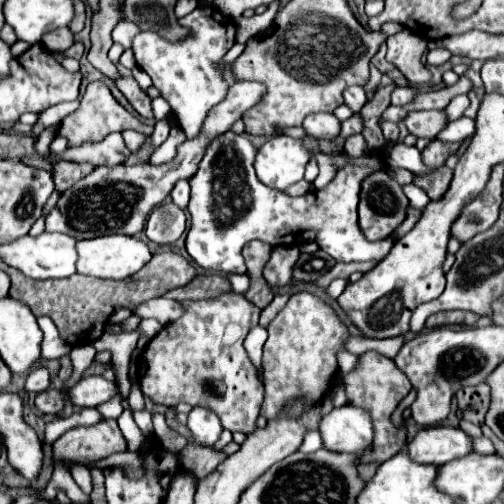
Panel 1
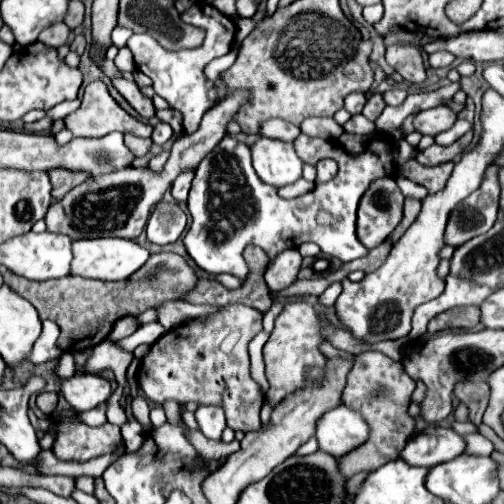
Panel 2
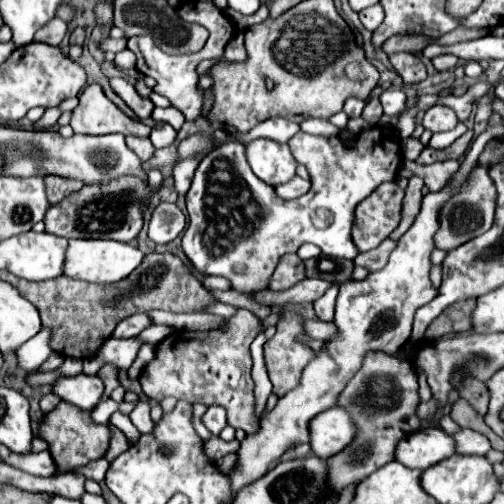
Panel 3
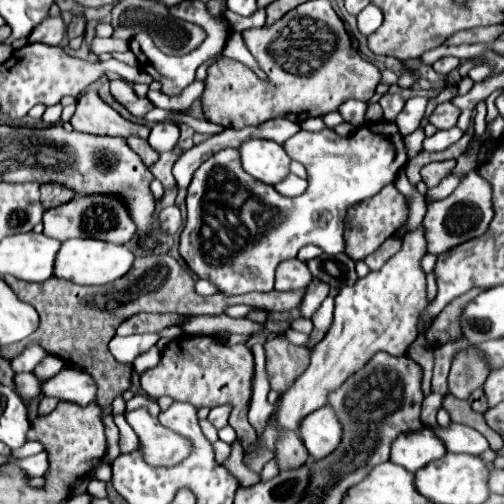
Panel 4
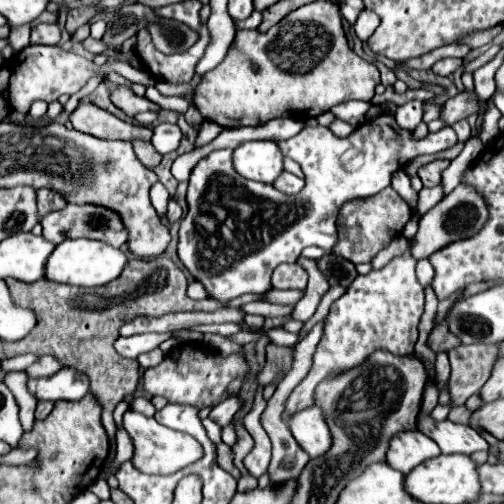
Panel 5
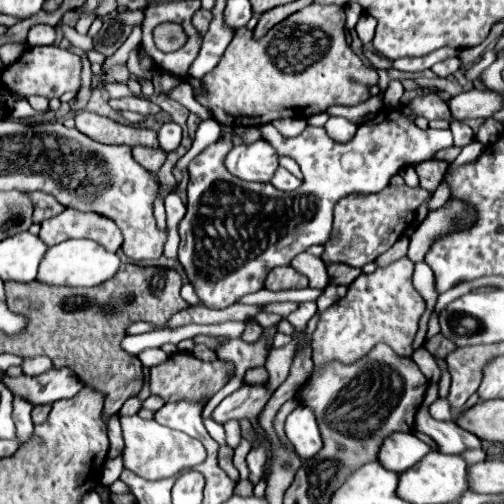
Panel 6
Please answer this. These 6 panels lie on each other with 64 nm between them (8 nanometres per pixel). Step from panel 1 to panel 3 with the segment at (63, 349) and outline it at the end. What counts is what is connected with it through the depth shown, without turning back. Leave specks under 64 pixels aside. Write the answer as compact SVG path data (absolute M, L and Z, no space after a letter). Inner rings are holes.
M42 328L42 332L32 340L28 340L28 344L24 344L24 348L18 352L18 360L24 370L38 370L40 364L44 364L48 356L54 352L50 348L50 338L52 338L50 334L52 334L50 328Z

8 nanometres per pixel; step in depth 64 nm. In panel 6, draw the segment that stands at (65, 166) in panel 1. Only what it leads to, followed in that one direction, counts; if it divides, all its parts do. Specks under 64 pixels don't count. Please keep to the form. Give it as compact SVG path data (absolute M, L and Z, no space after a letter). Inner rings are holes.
M32 192L32 202L34 202L34 222L40 224L42 220L50 218L50 216L56 216L64 210L64 206L50 194L46 192Z

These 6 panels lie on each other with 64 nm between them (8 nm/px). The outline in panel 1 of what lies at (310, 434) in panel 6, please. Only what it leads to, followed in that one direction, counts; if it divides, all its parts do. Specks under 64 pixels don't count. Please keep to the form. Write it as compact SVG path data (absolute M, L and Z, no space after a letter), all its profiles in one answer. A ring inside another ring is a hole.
M344 404L326 414L320 422L324 446L334 452L360 454L372 444L374 426L368 410L354 404Z

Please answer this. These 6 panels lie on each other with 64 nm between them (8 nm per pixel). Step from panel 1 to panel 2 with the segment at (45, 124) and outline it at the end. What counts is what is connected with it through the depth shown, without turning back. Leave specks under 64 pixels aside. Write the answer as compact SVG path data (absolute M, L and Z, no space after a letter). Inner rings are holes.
M74 100L74 102L60 102L60 104L54 106L52 110L48 110L46 116L48 116L50 120L60 120L60 118L66 118L68 114L72 114L78 106L80 106L80 100Z

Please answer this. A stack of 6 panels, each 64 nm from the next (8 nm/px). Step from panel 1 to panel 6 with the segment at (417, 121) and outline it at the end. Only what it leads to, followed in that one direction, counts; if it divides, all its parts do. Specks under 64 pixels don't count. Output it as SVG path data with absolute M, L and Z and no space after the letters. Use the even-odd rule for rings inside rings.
M468 90L448 100L448 108L452 120L468 120L468 118L488 118L502 108L500 96L492 90Z

